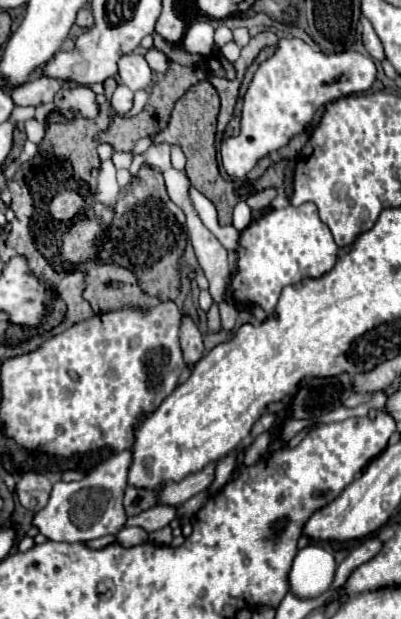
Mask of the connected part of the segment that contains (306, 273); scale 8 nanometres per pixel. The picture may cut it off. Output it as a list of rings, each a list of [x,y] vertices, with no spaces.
[[[314,203],[300,207],[288,205],[286,209],[270,211],[258,221],[250,223],[240,233],[236,271],[230,277],[226,289],[226,301],[234,305],[258,305],[268,315],[276,315],[276,303],[286,285],[294,285],[302,279],[318,279],[326,275],[338,259],[338,245],[326,223],[320,221]]]

